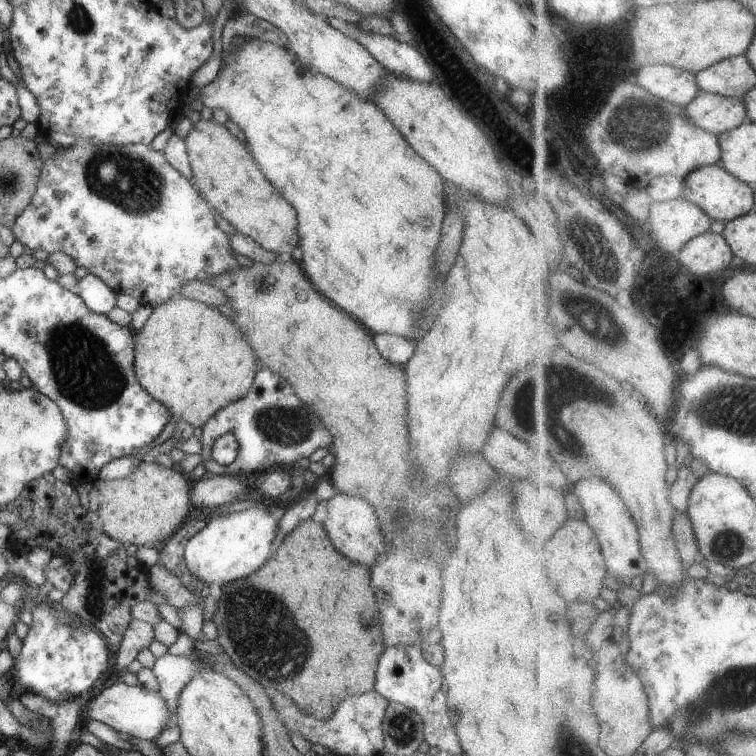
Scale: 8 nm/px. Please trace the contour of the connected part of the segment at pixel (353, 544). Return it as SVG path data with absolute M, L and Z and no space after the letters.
M342 493L330 498L326 506L326 520L324 520L323 525L330 540L332 540L332 544L338 548L338 552L350 560L374 566L382 554L384 540L382 540L378 518L376 518L372 506L362 498L346 496Z

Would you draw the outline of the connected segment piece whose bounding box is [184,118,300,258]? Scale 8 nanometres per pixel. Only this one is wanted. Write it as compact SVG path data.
M213 118L200 119L193 124L192 130L184 139L188 162L192 168L192 183L199 193L206 196L206 202L238 232L249 236L262 248L278 254L279 258L288 258L300 242L296 232L296 210L264 178L260 165L246 145L241 144L224 124Z

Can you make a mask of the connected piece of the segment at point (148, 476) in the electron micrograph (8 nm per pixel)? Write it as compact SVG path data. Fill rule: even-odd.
M142 458L134 472L124 480L97 480L100 504L96 514L102 519L106 536L122 544L150 547L169 539L183 524L189 513L194 513L188 498L190 482L183 471L166 468L153 459Z

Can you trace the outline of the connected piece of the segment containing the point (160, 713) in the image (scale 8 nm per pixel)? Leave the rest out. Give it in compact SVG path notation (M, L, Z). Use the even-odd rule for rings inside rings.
M122 681L114 682L112 686L102 690L98 696L90 698L87 704L80 708L81 710L86 713L88 720L100 720L110 728L114 728L116 732L120 732L125 738L135 736L140 740L152 741L172 724L172 720L168 720L172 718L172 714L160 691L151 692L141 684L130 686Z

